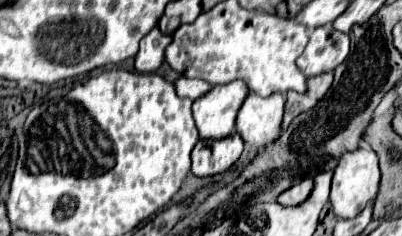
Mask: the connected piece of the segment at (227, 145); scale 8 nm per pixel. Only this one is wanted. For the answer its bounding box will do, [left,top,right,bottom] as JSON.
[192,134,244,178]

